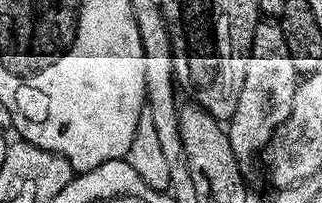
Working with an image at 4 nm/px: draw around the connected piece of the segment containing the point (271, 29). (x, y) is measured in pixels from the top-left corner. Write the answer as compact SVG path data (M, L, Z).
M262 21L256 26L250 57L246 61L246 81L242 81L238 109L234 109L234 117L226 127L230 149L234 149L241 164L248 165L260 150L263 152L276 138L278 129L290 117L297 82L294 57L290 57L290 49L286 49L279 22Z

